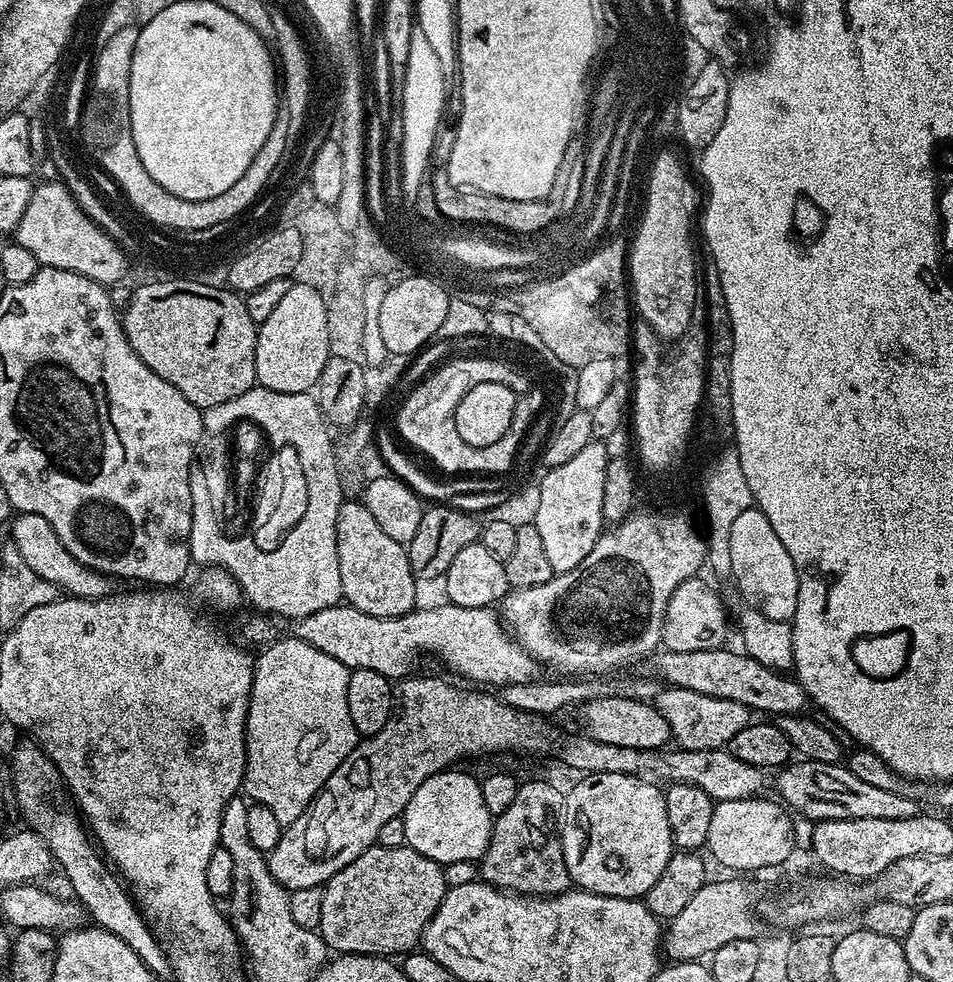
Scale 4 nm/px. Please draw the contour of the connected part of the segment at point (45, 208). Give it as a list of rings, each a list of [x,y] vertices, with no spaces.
[[[56,178],[33,187],[30,206],[18,222],[14,240],[26,246],[41,266],[70,270],[105,286],[121,283],[128,272],[130,260],[124,250],[80,209],[71,188]]]

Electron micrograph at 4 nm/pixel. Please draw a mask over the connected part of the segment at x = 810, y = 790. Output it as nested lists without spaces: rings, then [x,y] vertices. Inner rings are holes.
[[[803,758],[789,762],[775,773],[775,795],[793,813],[808,817],[812,821],[837,820],[838,818],[914,818],[921,815],[922,808],[917,801],[904,798],[893,791],[870,786],[852,774],[843,763],[827,764]]]

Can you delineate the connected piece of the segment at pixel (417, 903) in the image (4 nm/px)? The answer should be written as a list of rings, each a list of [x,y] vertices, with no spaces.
[[[373,846],[358,854],[358,858],[350,862],[350,866],[342,866],[342,870],[331,876],[323,889],[322,922],[318,931],[333,953],[396,958],[396,955],[399,957],[413,951],[421,943],[424,927],[430,922],[430,918],[434,918],[449,887],[441,864],[418,854],[414,849],[407,846]]]

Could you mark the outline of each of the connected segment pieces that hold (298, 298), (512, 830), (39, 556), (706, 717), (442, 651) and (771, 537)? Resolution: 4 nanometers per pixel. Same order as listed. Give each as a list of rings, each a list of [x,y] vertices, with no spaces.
[[[293,282],[278,306],[274,306],[270,318],[257,327],[257,385],[286,394],[315,389],[329,355],[326,302],[322,302],[322,294],[318,294],[318,290],[309,284]]]
[[[524,780],[521,783],[518,794],[514,794],[514,802],[510,802],[510,806],[506,806],[506,810],[502,810],[500,816],[495,817],[492,822],[492,837],[490,838],[490,846],[486,850],[486,854],[478,861],[478,876],[486,884],[492,884],[495,888],[503,888],[509,892],[515,892],[521,896],[557,896],[559,892],[569,891],[572,879],[566,870],[566,858],[562,854],[562,842],[558,831],[558,821],[561,819],[564,810],[565,793],[559,792],[552,784],[547,784],[544,780]]]
[[[21,512],[15,518],[16,521],[11,521],[12,540],[16,543],[15,551],[22,558],[22,562],[30,566],[30,570],[34,570],[36,577],[45,585],[57,584],[64,591],[61,593],[77,596],[80,600],[97,600],[103,596],[113,595],[113,577],[106,576],[103,572],[93,572],[82,562],[78,562],[78,558],[74,558],[74,554],[70,554],[66,546],[62,546],[58,534],[54,534],[54,526],[50,526],[50,522],[42,518],[42,514]]]
[[[666,686],[654,699],[656,709],[670,722],[672,740],[686,750],[706,750],[707,748],[724,748],[750,722],[750,710],[742,702],[732,702],[730,698],[714,698],[710,694],[698,694],[694,690]]]
[[[341,602],[332,608],[318,610],[318,614],[310,614],[306,618],[295,621],[291,625],[290,632],[302,642],[310,642],[310,646],[322,650],[322,654],[330,654],[330,658],[338,658],[338,662],[342,662],[342,666],[346,666],[350,670],[353,668],[378,670],[378,674],[389,678],[407,677],[413,671],[412,663],[423,652],[429,652],[432,656],[440,656],[441,662],[450,671],[457,672],[460,676],[469,676],[472,680],[478,680],[482,683],[479,685],[482,686],[530,683],[537,679],[538,661],[522,647],[519,640],[509,635],[501,617],[497,613],[496,617],[494,613],[492,608],[467,608],[466,606],[441,602],[437,608],[420,606],[407,612],[405,616],[378,618],[374,614],[366,614],[362,610],[353,608],[347,602]]]
[[[753,506],[742,510],[742,515],[735,520],[730,530],[730,566],[731,579],[736,580],[736,588],[745,605],[760,611],[766,618],[791,621],[798,606],[800,579],[790,558],[790,550],[782,546],[782,538],[774,534],[770,518]]]

